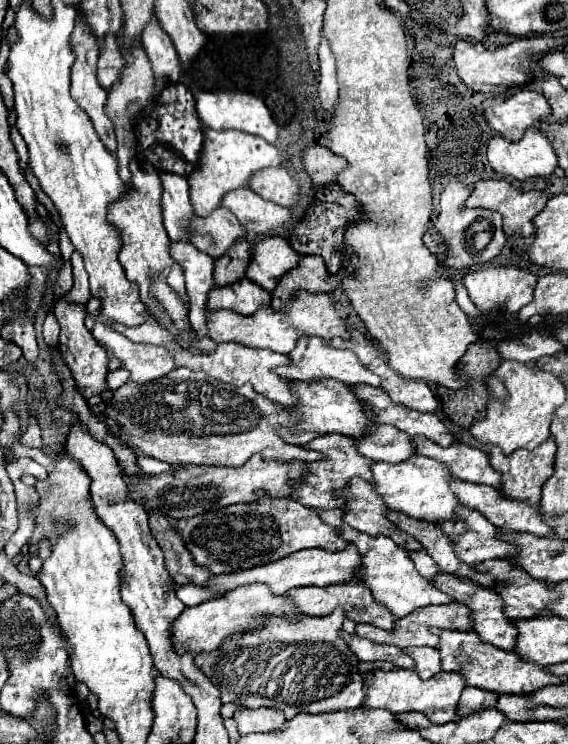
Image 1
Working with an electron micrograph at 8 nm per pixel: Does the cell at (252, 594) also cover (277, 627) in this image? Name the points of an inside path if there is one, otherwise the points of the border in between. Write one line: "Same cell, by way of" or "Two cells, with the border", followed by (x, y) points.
Two cells, with the border (222, 645), (223, 641), (227, 637), (231, 637), (231, 635), (264, 627), (265, 617), (274, 615), (297, 618), (301, 615)

